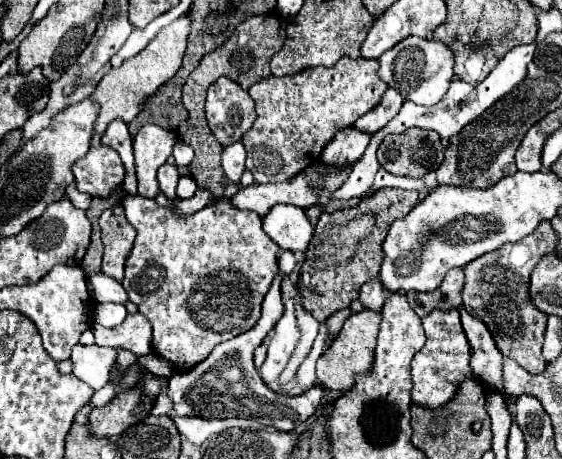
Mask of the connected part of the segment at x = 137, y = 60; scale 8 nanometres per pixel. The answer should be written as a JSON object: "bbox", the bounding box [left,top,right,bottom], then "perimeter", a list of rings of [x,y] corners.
{"bbox":[90,16,190,138],"perimeter":[[[180,16],[170,26],[162,28],[152,38],[152,42],[148,42],[148,46],[142,52],[124,60],[120,68],[108,72],[98,82],[96,90],[90,94],[90,100],[96,100],[98,106],[100,106],[100,112],[98,112],[98,118],[96,118],[96,124],[94,124],[94,136],[96,138],[100,138],[106,132],[108,124],[116,118],[120,118],[128,124],[140,112],[144,98],[154,94],[158,90],[158,86],[162,86],[164,82],[168,82],[176,74],[176,70],[180,68],[180,62],[182,62],[188,32],[190,32],[190,18]]]}

